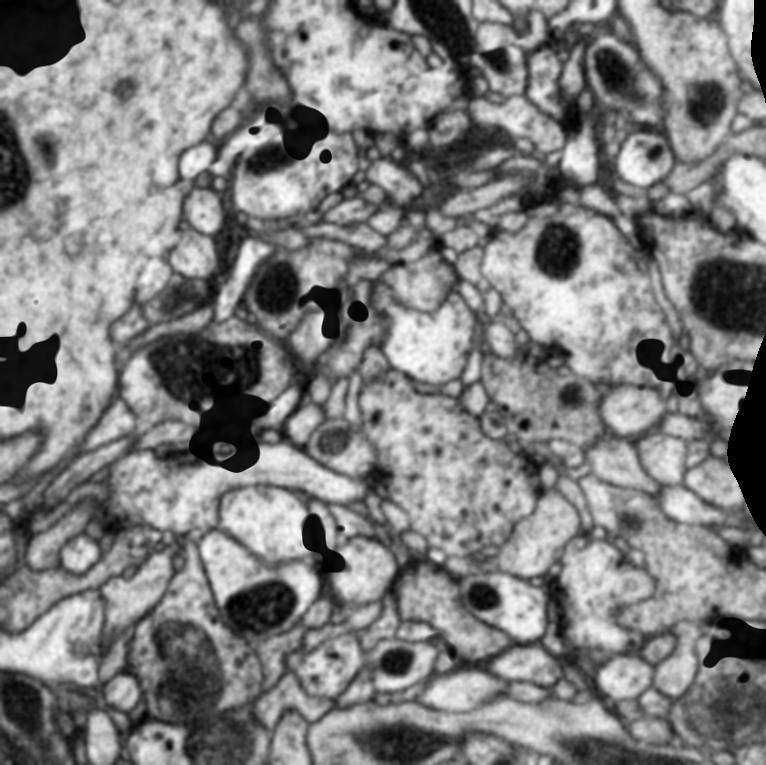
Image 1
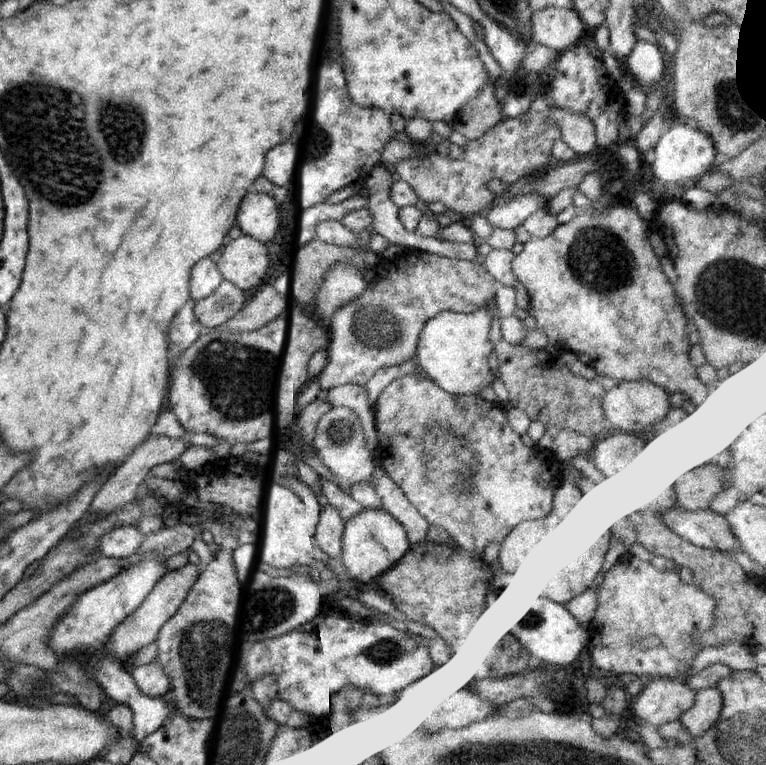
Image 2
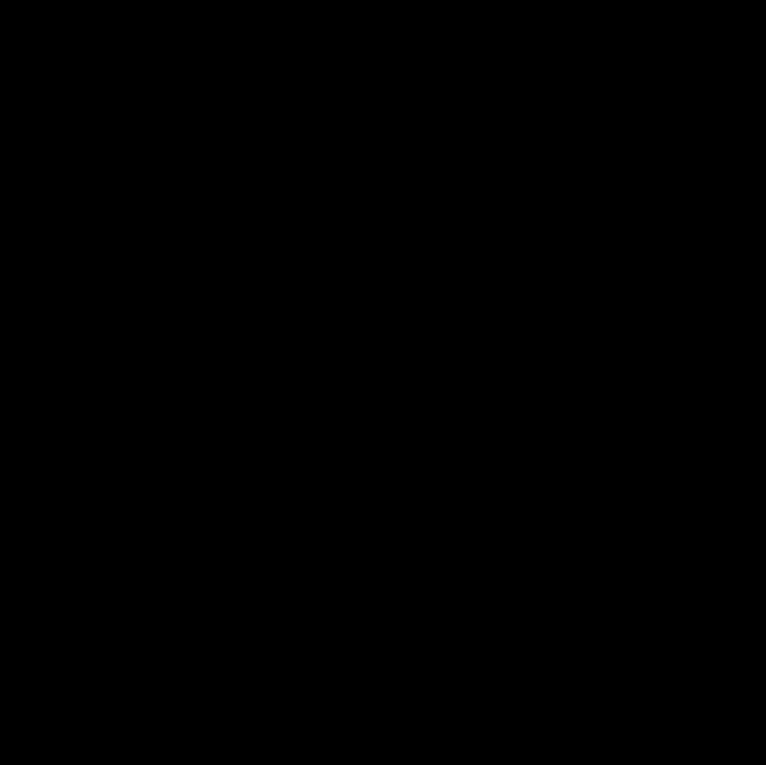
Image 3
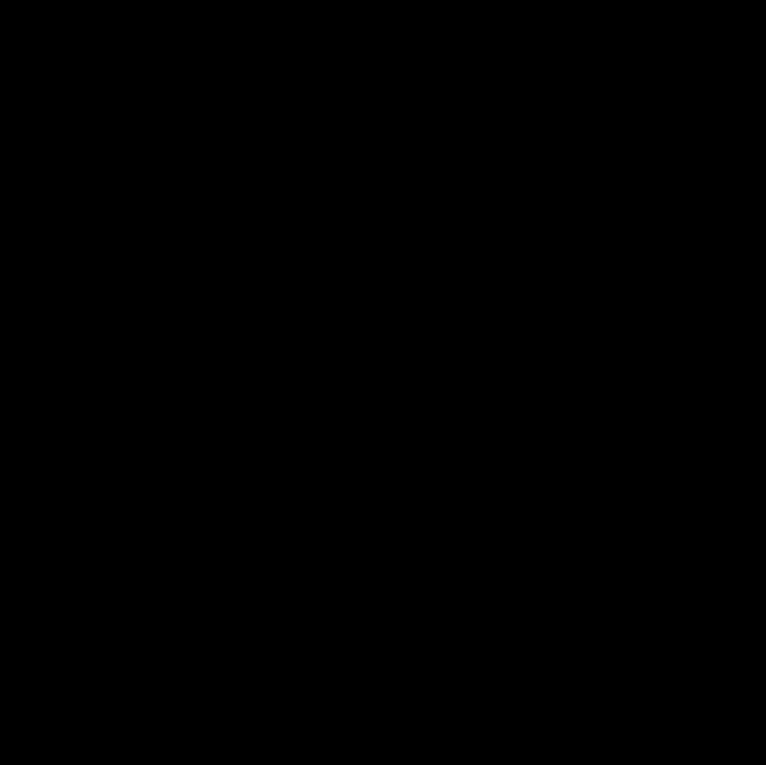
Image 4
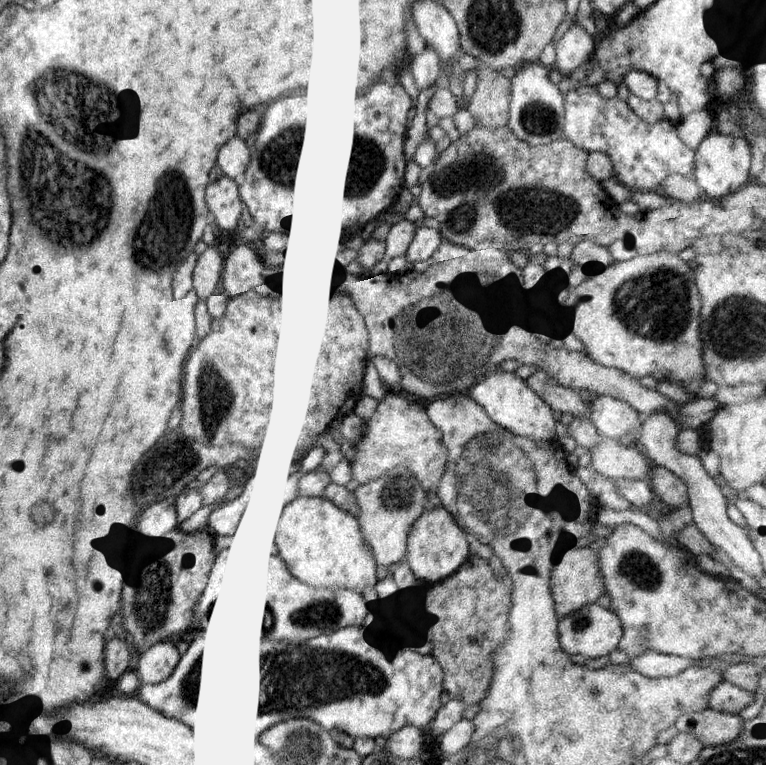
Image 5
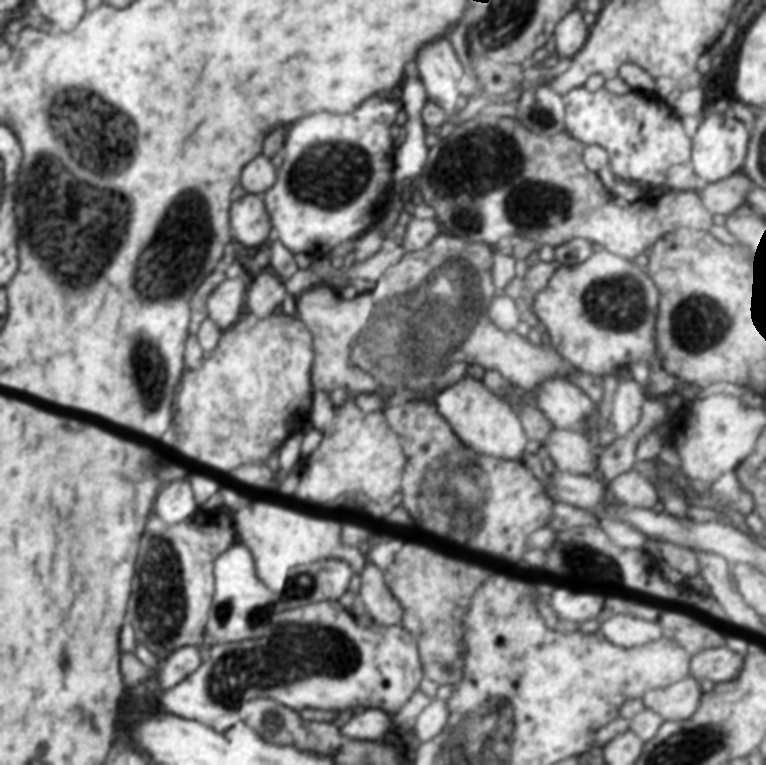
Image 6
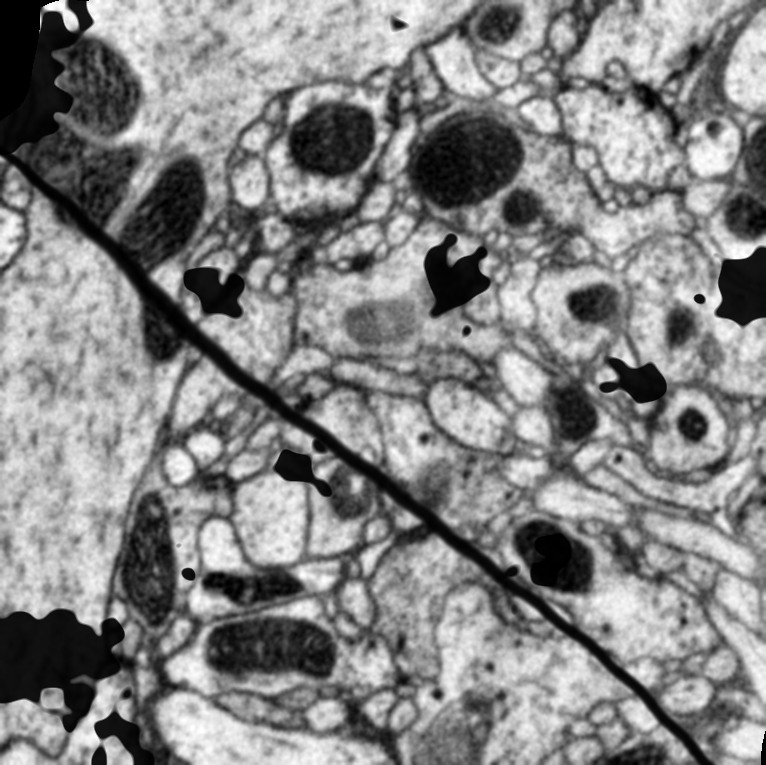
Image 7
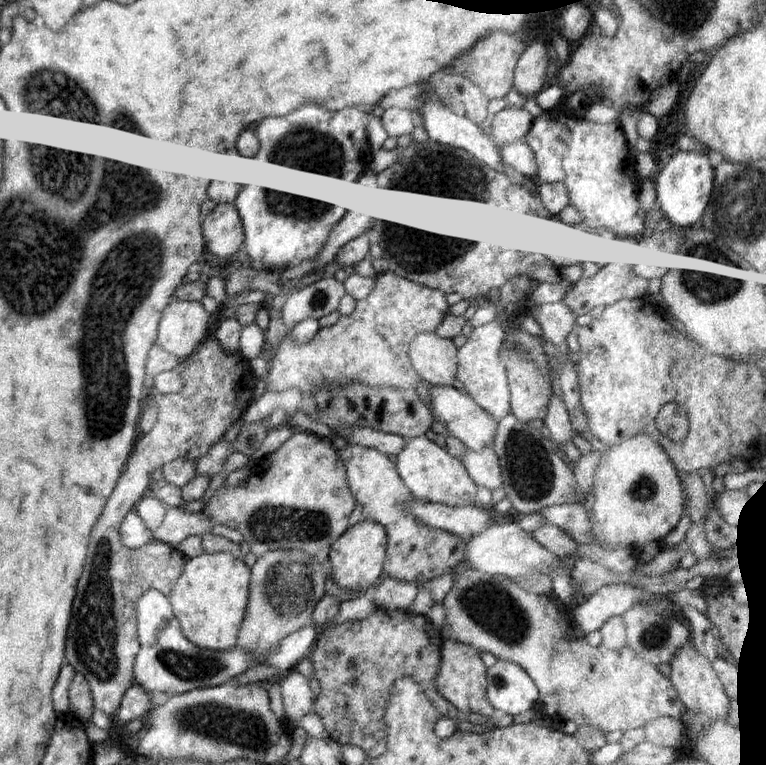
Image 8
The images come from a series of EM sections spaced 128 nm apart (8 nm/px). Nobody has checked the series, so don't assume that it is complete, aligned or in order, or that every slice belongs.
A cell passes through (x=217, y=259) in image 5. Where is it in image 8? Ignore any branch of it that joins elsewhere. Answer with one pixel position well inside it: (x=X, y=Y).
(x=183, y=326)

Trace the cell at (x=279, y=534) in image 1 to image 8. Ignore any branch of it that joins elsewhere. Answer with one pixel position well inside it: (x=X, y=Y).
(x=210, y=601)

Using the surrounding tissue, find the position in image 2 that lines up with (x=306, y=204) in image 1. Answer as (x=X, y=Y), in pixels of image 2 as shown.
(x=331, y=190)

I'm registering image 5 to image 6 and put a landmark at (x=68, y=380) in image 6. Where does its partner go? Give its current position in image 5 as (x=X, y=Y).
(x=88, y=351)

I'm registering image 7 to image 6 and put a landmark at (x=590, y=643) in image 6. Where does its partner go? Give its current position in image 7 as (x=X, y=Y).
(x=571, y=649)

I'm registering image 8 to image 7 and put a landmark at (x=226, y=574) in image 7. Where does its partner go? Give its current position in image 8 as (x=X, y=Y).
(x=174, y=648)

